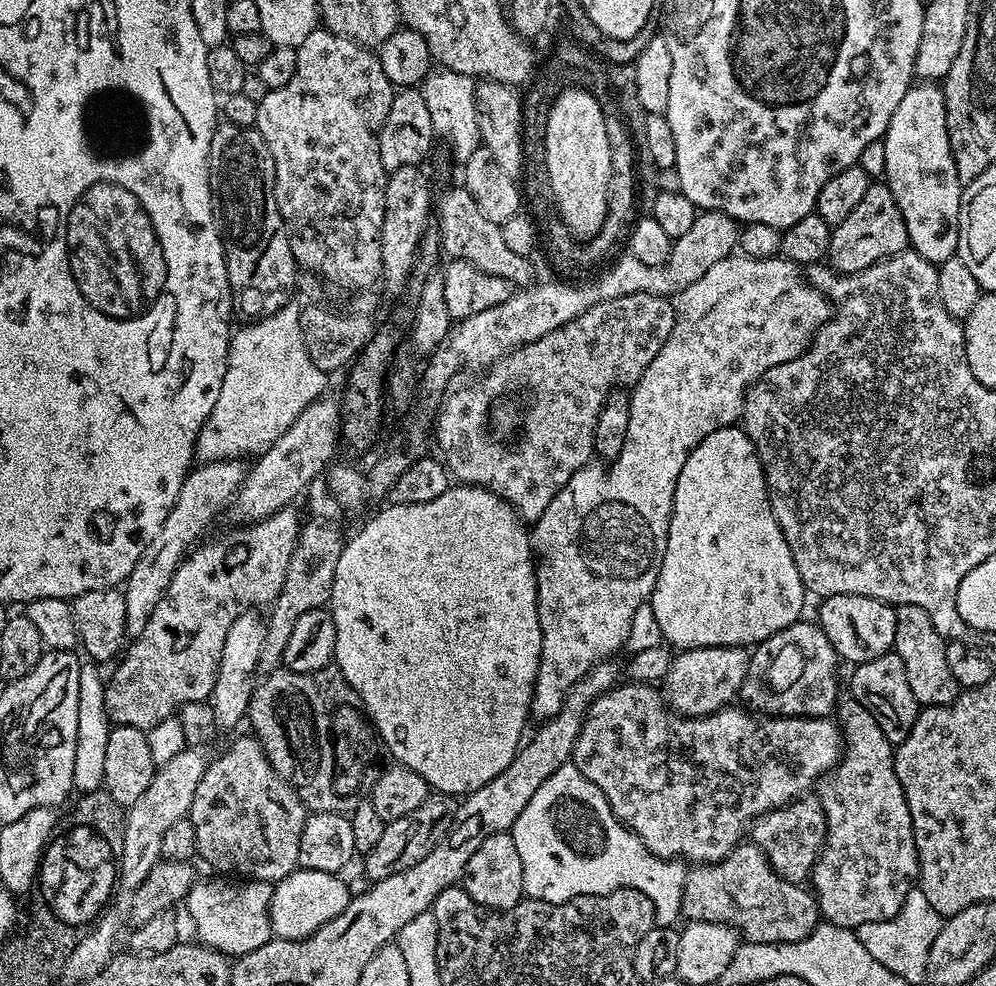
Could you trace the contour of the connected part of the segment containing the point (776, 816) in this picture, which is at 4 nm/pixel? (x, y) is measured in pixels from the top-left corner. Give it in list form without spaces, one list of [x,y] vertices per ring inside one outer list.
[[[808,794],[791,804],[784,804],[772,812],[762,814],[750,825],[750,840],[766,854],[768,865],[772,867],[786,882],[803,885],[812,875],[820,854],[825,847],[824,835],[828,833],[824,811],[820,805],[820,797]]]

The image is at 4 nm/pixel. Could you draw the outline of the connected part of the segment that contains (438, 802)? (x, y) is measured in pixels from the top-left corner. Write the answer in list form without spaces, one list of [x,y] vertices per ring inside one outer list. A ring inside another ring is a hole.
[[[429,794],[426,802],[422,802],[422,806],[418,806],[416,809],[410,810],[410,814],[397,820],[387,821],[382,830],[382,839],[374,846],[374,850],[370,850],[363,857],[364,872],[369,876],[367,879],[375,882],[390,878],[390,874],[410,870],[410,866],[422,862],[422,858],[426,858],[426,854],[430,854],[430,850],[434,850],[434,846],[438,846],[438,842],[442,842],[446,830],[450,830],[456,817],[457,807],[458,800],[455,796]]]

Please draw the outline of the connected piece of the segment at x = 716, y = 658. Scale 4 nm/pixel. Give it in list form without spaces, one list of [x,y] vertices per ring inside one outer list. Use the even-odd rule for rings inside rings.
[[[718,646],[677,651],[662,681],[665,704],[682,716],[708,716],[719,708],[729,707],[739,697],[740,687],[748,673],[749,659],[748,648]]]

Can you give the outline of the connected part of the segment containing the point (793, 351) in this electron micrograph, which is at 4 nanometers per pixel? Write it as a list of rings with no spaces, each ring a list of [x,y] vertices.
[[[743,254],[727,256],[722,258],[722,262],[710,266],[710,270],[706,270],[706,274],[702,274],[702,278],[698,278],[698,282],[694,282],[694,286],[686,286],[686,290],[682,290],[675,297],[674,307],[676,321],[670,330],[670,338],[666,338],[662,350],[658,350],[658,354],[652,359],[650,366],[646,366],[642,378],[631,389],[628,401],[630,426],[626,430],[626,442],[622,446],[618,458],[611,461],[607,467],[600,462],[589,462],[579,468],[574,474],[574,478],[570,478],[570,482],[566,482],[566,486],[562,486],[562,490],[558,490],[558,494],[554,494],[554,498],[550,502],[550,506],[546,506],[542,518],[538,518],[531,525],[532,555],[536,561],[536,585],[538,586],[538,622],[542,626],[542,654],[538,662],[538,678],[534,682],[532,691],[530,716],[533,721],[543,722],[554,718],[554,714],[558,714],[564,709],[564,699],[568,691],[583,676],[588,675],[589,670],[595,664],[601,664],[602,661],[615,657],[615,652],[627,645],[630,638],[630,622],[634,619],[634,610],[638,610],[638,606],[649,603],[654,586],[658,582],[658,574],[662,570],[662,558],[666,554],[666,538],[672,517],[674,490],[678,482],[678,474],[682,474],[682,466],[686,466],[686,458],[690,458],[692,451],[707,436],[714,434],[714,430],[733,427],[739,421],[736,419],[744,412],[744,395],[748,392],[748,384],[755,385],[763,380],[765,374],[774,366],[778,366],[782,362],[790,362],[803,352],[808,351],[816,332],[834,315],[834,309],[827,295],[821,289],[808,283],[801,265],[783,258],[759,260]]]

